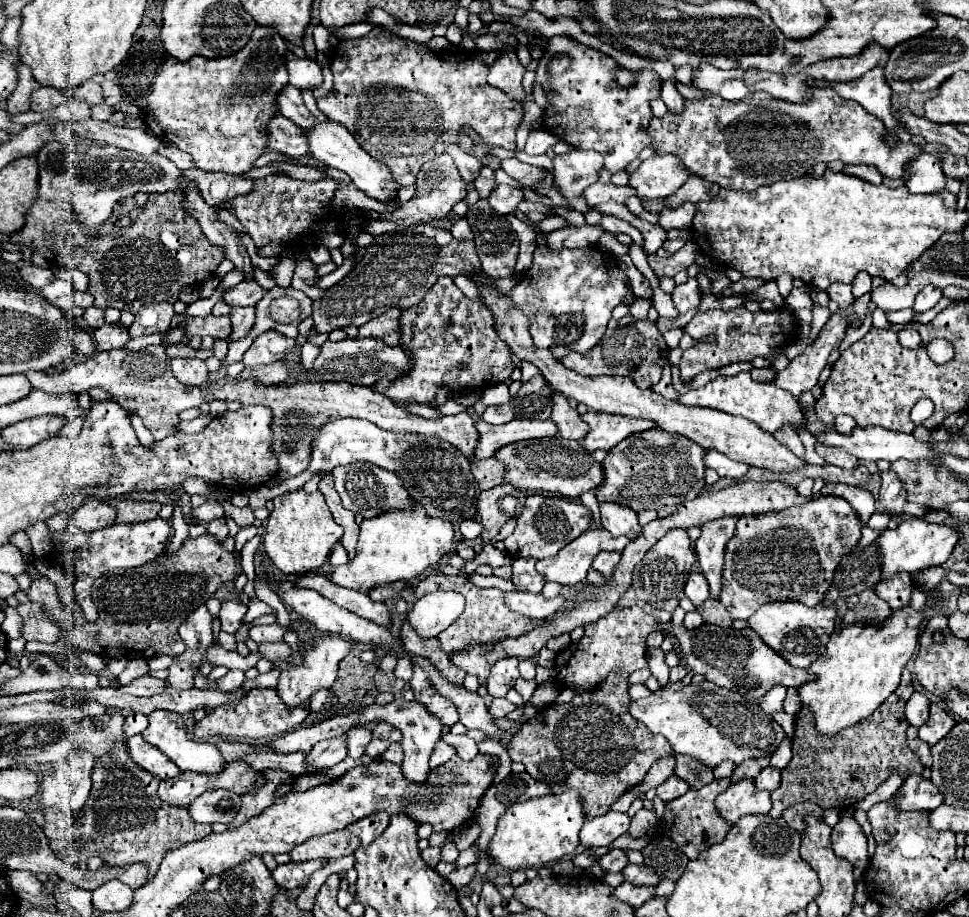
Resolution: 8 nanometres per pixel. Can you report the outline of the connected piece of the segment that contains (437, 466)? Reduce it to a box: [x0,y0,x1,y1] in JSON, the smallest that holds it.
[249,417,475,521]

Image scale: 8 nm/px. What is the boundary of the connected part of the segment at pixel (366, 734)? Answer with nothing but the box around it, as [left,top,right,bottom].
[347,727,371,759]

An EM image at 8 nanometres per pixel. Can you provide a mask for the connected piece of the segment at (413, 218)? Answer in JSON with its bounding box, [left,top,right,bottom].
[381,153,467,227]

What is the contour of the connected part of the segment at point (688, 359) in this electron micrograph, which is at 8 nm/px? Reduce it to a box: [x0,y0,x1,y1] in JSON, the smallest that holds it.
[679,307,799,381]

